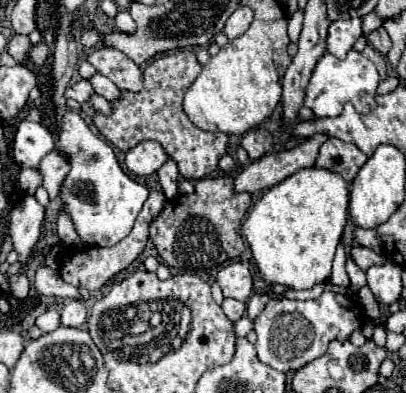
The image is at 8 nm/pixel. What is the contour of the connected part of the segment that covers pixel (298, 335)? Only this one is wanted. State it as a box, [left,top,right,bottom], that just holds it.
[254,292,362,372]

